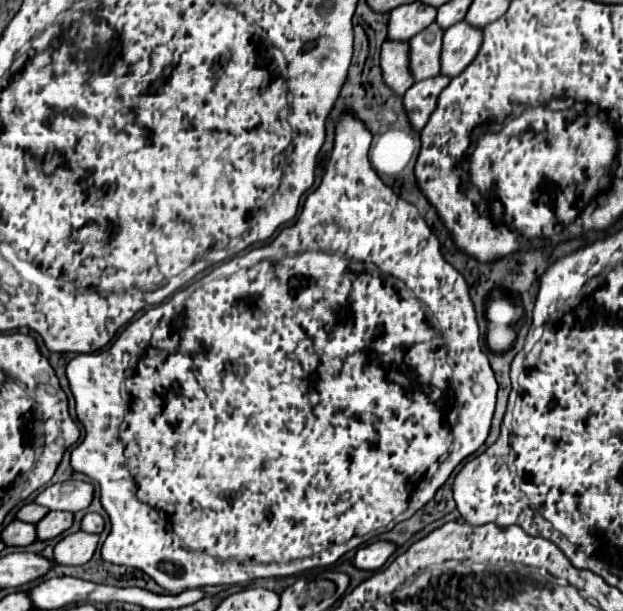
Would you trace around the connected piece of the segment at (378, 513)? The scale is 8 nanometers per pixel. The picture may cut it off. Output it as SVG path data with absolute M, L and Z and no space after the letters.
M350 113L342 115L336 125L336 143L322 183L306 197L302 213L292 227L282 229L272 243L222 263L204 279L174 293L166 303L148 309L140 319L134 319L108 349L92 355L78 355L68 363L66 377L76 399L76 417L86 429L82 443L72 449L70 463L74 471L88 475L100 485L100 503L112 525L102 545L104 561L136 567L168 593L215 585L248 585L254 579L287 577L316 567L328 567L344 553L392 530L402 519L412 517L436 495L450 473L484 445L496 405L498 383L480 345L480 331L468 285L464 277L444 261L440 243L418 209L400 199L376 175L368 161L370 141L370 131L362 121Z

